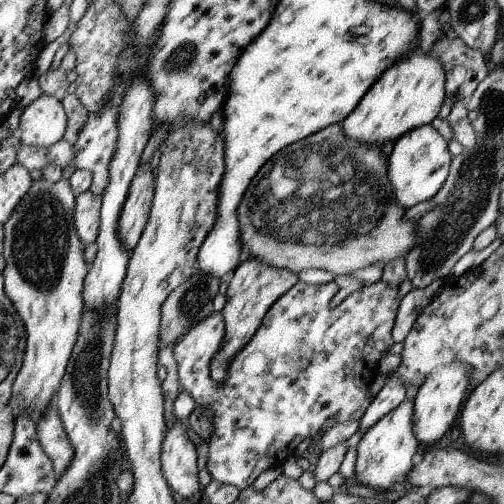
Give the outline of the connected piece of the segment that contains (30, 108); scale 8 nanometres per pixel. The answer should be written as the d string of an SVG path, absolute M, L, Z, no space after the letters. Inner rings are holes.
M42 94L23 110L17 137L23 144L48 148L63 139L67 113L62 101Z

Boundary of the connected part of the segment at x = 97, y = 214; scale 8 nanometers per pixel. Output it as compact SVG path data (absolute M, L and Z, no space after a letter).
M89 190L77 194L75 202L75 228L84 244L92 244L99 238L103 196Z

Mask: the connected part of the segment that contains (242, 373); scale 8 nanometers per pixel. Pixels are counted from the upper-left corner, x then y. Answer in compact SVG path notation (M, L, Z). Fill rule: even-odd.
M380 278L378 282L350 294L344 301L338 301L338 292L340 285L335 281L321 285L296 283L267 312L251 342L232 360L228 380L222 384L211 377L212 360L226 342L226 321L222 312L212 312L176 340L172 348L181 390L192 396L195 406L212 412L215 417L216 430L207 442L206 462L206 470L212 479L236 486L239 491L244 490L252 486L264 470L276 464L282 465L289 456L296 455L300 446L313 439L319 430L326 432L339 423L361 420L364 411L372 404L372 379L379 373L379 360L394 344L392 329L401 303L398 298L400 288L390 286ZM354 338L364 338L364 358L360 356L362 342ZM368 340L372 344L372 364L366 364Z

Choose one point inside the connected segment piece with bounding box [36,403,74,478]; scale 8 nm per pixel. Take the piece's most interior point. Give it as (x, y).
(53, 438)

